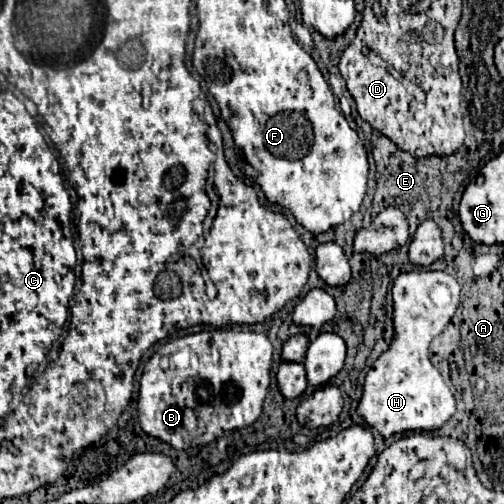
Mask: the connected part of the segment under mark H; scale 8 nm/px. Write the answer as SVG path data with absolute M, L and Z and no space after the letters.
M406 272L400 274L392 284L392 300L394 300L394 338L390 348L380 354L380 358L372 364L366 374L364 392L358 404L358 414L368 422L368 426L376 428L384 438L406 432L406 430L436 430L456 412L456 400L442 380L440 372L430 362L428 346L434 336L438 336L450 322L460 302L460 284L454 276L446 272Z

